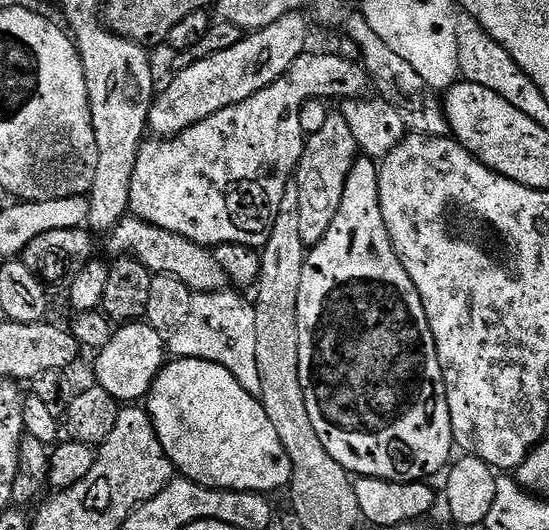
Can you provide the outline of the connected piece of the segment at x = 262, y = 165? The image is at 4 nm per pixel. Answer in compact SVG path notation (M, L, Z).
M306 50L299 58L295 58L295 62L291 62L287 74L242 104L219 110L219 114L211 114L211 118L193 124L178 136L162 140L146 139L139 150L135 174L131 180L129 212L196 244L238 244L258 250L264 248L279 214L283 194L297 171L301 149L305 147L307 133L299 122L303 106L308 100L325 96L361 98L369 87L369 75L360 63L345 60L338 54L328 56L325 52L317 52L312 56L312 51Z

